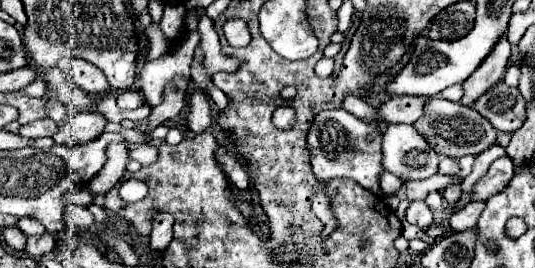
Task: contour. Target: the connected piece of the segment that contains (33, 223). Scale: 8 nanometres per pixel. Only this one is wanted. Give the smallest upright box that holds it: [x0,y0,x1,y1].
[17,218,45,236]

